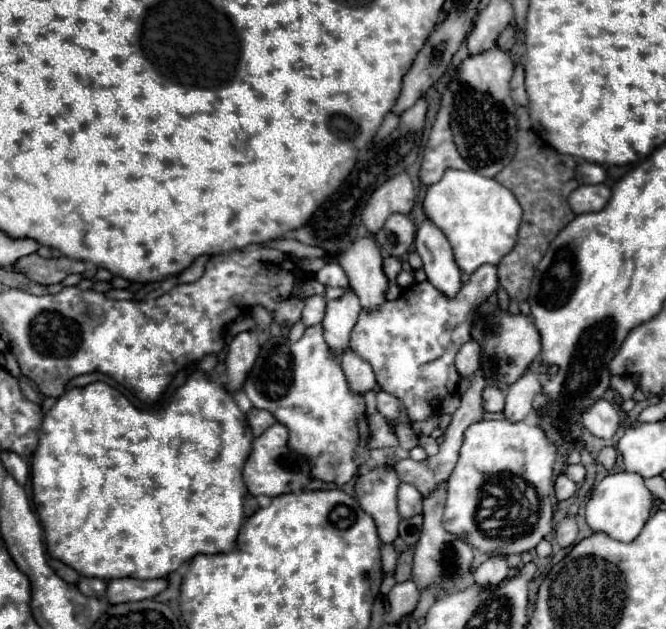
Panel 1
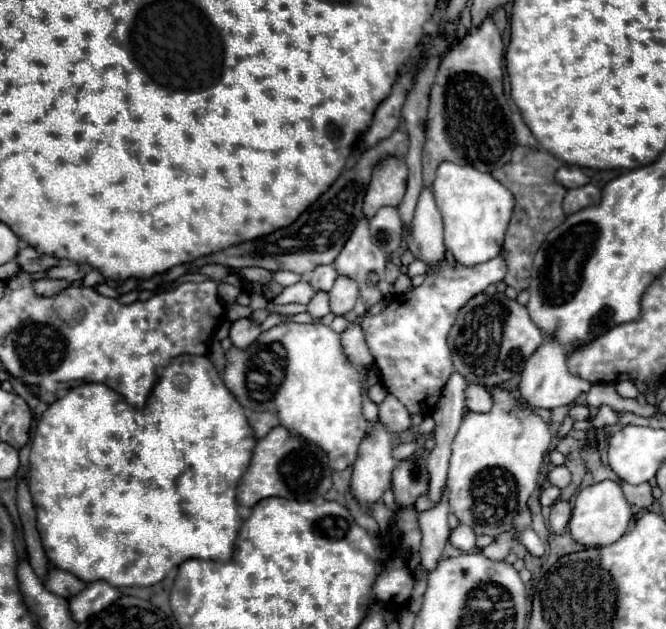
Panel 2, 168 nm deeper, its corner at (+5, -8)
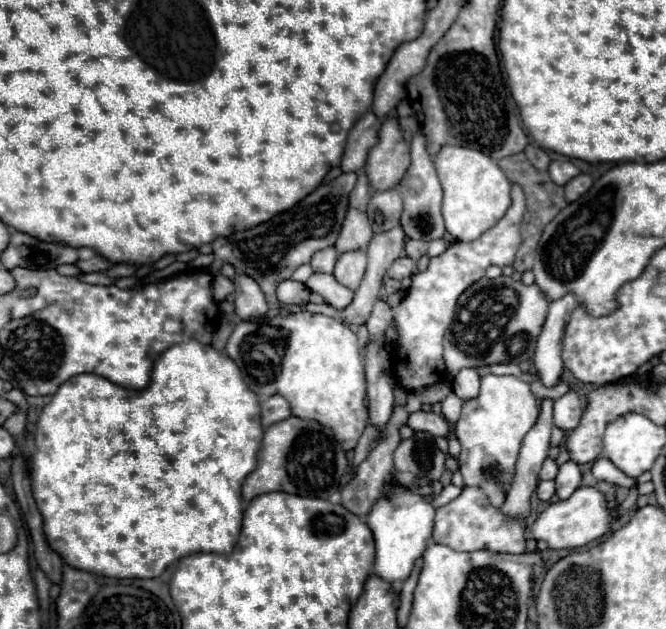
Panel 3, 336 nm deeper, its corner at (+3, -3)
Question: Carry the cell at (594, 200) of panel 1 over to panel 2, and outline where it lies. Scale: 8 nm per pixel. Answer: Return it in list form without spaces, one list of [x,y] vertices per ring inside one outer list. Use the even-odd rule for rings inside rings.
[[[586,184],[580,188],[572,188],[566,192],[562,208],[564,214],[570,216],[572,212],[578,212],[580,208],[590,208],[592,204],[600,204],[600,188],[596,188],[594,184]]]

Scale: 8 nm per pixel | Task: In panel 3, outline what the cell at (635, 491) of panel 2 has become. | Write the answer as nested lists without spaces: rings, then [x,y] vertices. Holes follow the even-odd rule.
[[[602,457],[602,459],[596,459],[594,465],[592,465],[592,475],[598,479],[598,481],[608,481],[608,483],[614,483],[614,485],[620,485],[624,489],[630,489],[632,485],[636,485],[634,479],[626,477],[610,459]]]

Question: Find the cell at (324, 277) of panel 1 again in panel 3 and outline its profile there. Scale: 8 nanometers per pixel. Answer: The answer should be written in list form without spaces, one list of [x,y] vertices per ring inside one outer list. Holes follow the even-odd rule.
[[[326,247],[326,251],[318,251],[318,255],[314,255],[310,265],[318,273],[332,273],[334,265],[336,265],[336,259],[338,259],[336,249],[334,247]]]

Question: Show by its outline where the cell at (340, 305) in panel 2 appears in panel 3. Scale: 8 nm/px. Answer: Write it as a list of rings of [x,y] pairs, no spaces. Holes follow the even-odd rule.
[[[346,251],[336,261],[334,277],[342,285],[350,289],[358,289],[364,271],[366,271],[366,251]]]

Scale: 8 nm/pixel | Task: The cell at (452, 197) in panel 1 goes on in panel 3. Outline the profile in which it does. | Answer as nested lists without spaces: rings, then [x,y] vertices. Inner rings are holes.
[[[446,145],[434,157],[434,165],[444,189],[442,215],[446,231],[456,241],[474,241],[502,219],[502,215],[510,207],[510,181],[494,159],[470,147]]]

